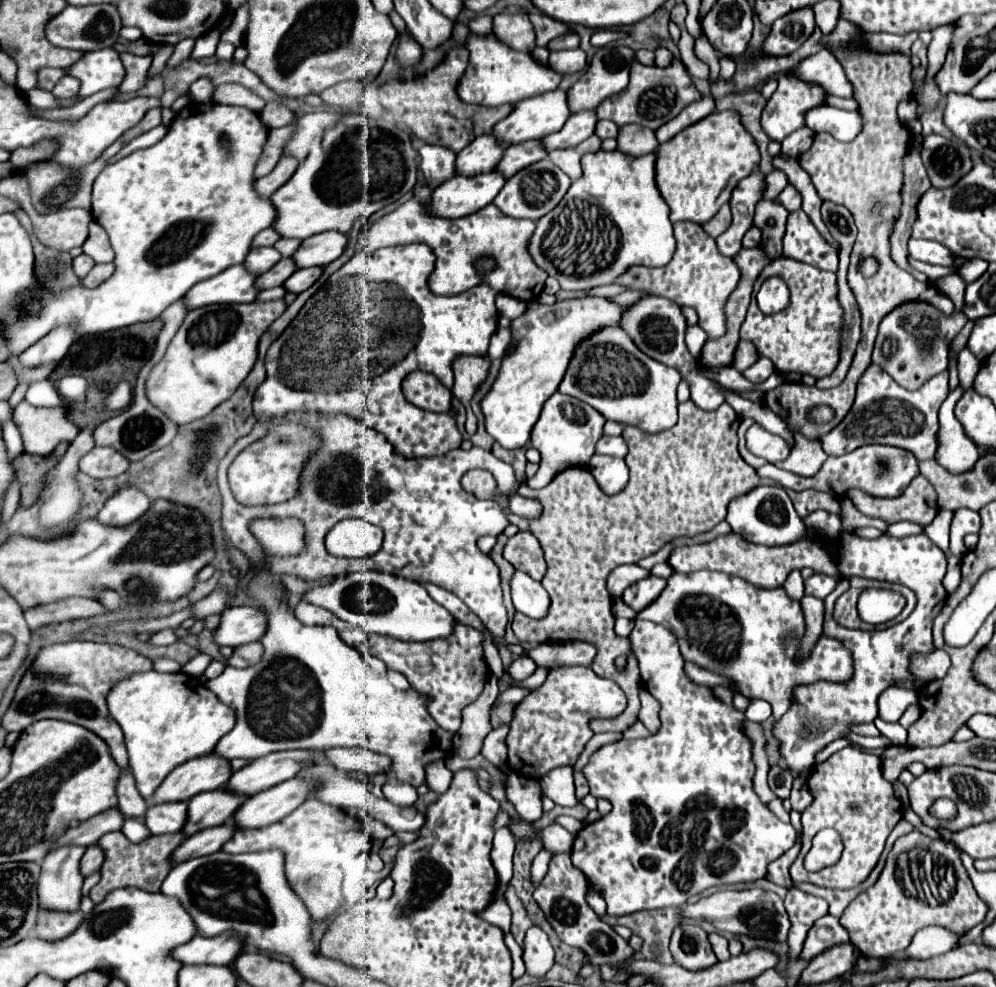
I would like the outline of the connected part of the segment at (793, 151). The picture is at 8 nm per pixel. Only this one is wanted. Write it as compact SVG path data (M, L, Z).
M801 127L781 143L781 153L787 153L789 157L799 157L803 151L811 147L811 143L813 143L813 131L809 127Z

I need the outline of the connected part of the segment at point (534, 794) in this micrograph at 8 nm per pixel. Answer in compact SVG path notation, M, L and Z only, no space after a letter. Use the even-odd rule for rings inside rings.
M511 772L506 781L506 794L519 816L533 823L543 815L539 781Z

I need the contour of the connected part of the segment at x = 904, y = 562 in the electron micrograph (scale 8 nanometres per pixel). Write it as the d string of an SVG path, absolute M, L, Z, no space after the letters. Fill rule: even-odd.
M843 533L839 537L839 573L841 579L831 595L825 597L825 623L823 635L837 637L837 641L851 651L855 675L851 681L833 683L833 681L815 681L811 685L797 685L793 689L791 709L775 721L773 735L779 741L779 755L787 761L793 779L799 779L803 771L815 765L815 757L823 751L831 741L843 739L851 725L871 723L877 719L877 697L883 689L895 685L897 681L911 681L917 689L923 685L919 677L911 677L907 673L907 661L911 661L911 653L931 653L933 639L931 639L931 623L935 615L947 601L947 591L943 585L945 569L947 569L947 555L931 543L923 533L911 535L903 539L881 535L877 539L863 539L855 533ZM851 577L865 577L865 579L881 579L909 587L917 597L917 607L913 613L889 627L889 629L847 629L833 621L833 603L841 593L849 589Z

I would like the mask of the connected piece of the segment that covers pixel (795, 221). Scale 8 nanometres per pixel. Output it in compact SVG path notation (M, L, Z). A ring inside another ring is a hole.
M801 209L789 213L787 217L783 255L815 265L823 271L837 271L837 251L819 235L815 225Z

